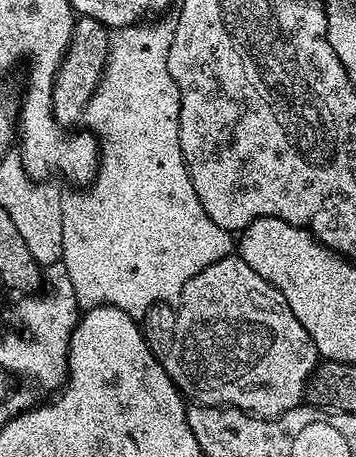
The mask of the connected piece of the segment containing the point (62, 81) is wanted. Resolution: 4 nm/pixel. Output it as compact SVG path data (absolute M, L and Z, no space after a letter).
M78 16L74 22L74 33L68 50L62 59L56 82L52 86L52 114L63 126L74 126L86 115L86 107L102 77L108 58L111 33L100 22L87 16Z

